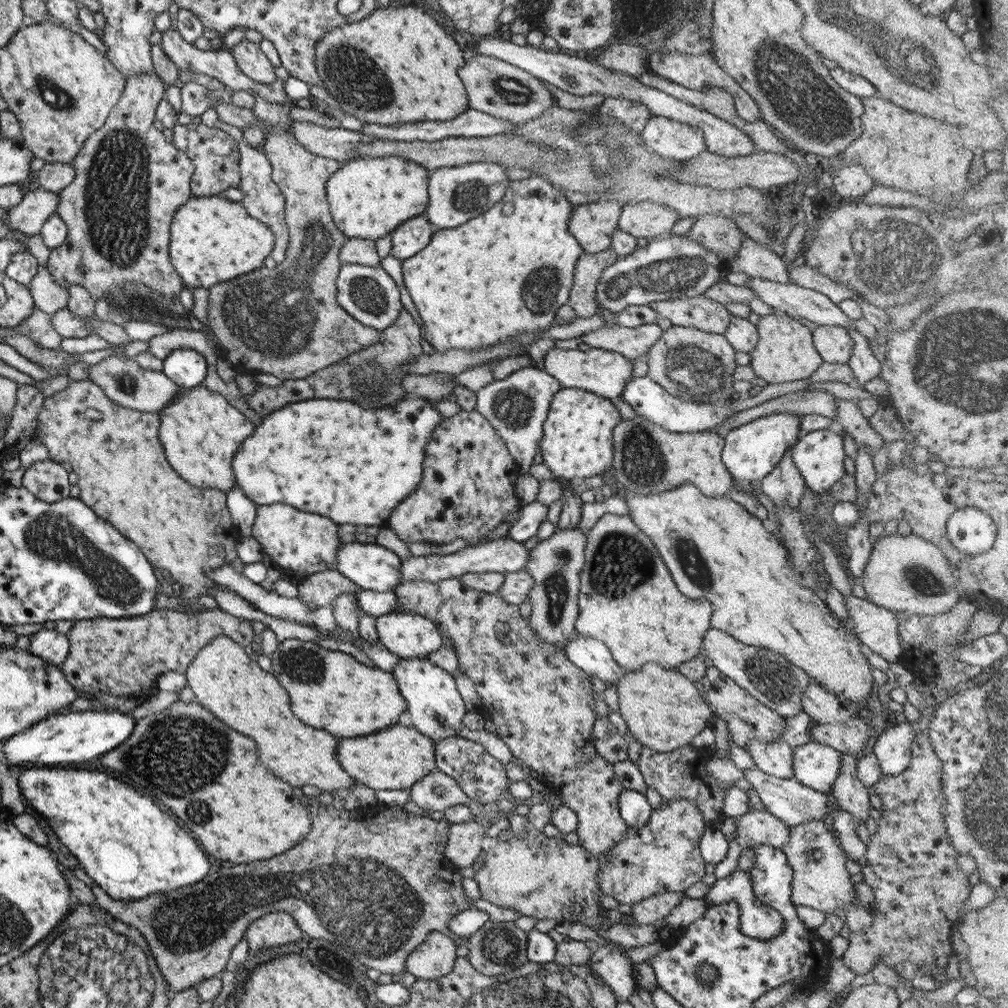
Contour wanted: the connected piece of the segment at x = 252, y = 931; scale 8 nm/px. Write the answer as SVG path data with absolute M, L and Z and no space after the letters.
M270 912L260 916L245 929L244 937L251 956L268 947L289 944L301 938L301 930L288 912Z

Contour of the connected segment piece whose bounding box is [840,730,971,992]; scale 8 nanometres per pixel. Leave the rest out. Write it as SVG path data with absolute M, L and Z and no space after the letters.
M917 732L911 745L910 762L905 770L896 775L882 775L873 785L881 801L878 830L870 833L869 841L864 844L864 857L857 863L863 878L861 886L872 890L877 909L871 913L872 921L867 929L861 933L851 932L848 947L840 957L841 963L855 975L866 974L879 962L888 968L895 968L895 973L910 981L913 988L927 992L947 983L945 970L949 958L954 954L949 935L957 929L959 906L968 898L971 889L967 881L968 874L957 868L955 860L959 854L951 846L946 827L943 826L944 792L937 759L928 732Z

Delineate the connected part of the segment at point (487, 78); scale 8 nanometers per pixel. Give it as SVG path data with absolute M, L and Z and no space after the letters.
M476 53L457 70L465 86L468 108L515 124L527 122L543 114L555 100L552 90L531 74L499 59Z

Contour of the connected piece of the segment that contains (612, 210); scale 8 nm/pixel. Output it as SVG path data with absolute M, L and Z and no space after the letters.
M597 200L573 208L567 230L583 252L601 252L610 246L611 233L618 228L620 207L617 201Z

